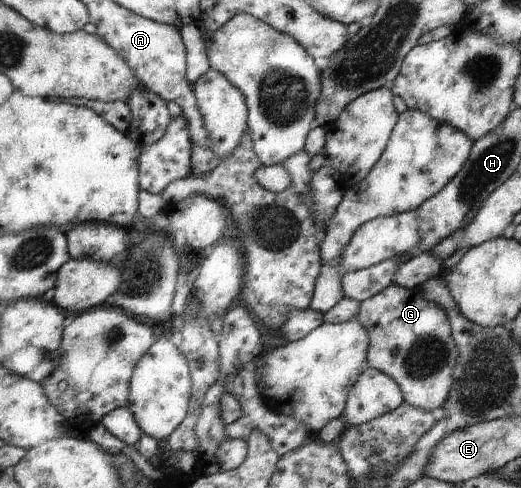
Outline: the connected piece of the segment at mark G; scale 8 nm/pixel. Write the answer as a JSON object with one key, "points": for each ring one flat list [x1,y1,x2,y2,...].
{"points":[[392,283,370,299,360,302,356,318,369,333,366,352,369,367,391,377,400,386,404,402,427,412,438,413,451,391,453,371,459,356,446,312,438,304,428,301,420,288,406,289]]}

